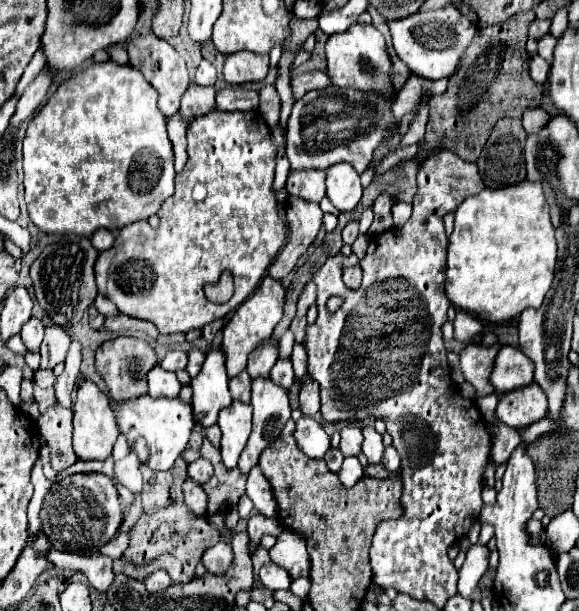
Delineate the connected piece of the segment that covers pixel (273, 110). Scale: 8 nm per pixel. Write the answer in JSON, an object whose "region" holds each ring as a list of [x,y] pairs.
{"region":[[[263,86],[259,90],[259,110],[263,112],[263,116],[267,118],[267,124],[271,128],[277,126],[279,122],[279,110],[281,110],[281,100],[279,100],[279,92],[277,88],[271,86]]]}

